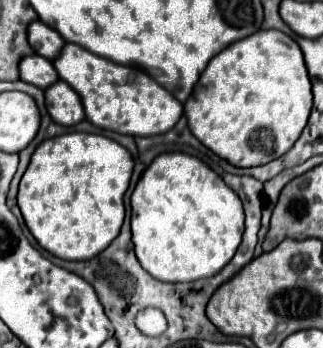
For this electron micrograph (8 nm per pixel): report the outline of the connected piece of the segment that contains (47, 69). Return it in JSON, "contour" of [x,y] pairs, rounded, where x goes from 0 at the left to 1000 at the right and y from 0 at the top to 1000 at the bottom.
{"contour":[[[115,155],[84,161],[59,184],[59,207],[65,207],[65,230],[77,230],[127,259],[146,259],[152,247],[164,247],[183,230],[170,190],[146,167],[127,167]]]}

